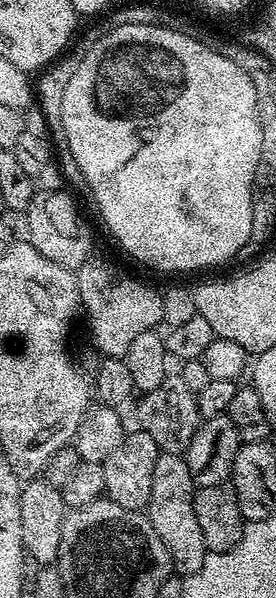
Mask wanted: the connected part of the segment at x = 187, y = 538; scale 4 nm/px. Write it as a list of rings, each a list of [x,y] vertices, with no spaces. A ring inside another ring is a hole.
[[[165,454],[158,456],[158,464],[154,464],[154,485],[150,488],[150,500],[146,517],[158,532],[158,540],[166,544],[166,552],[170,552],[172,569],[177,575],[187,576],[198,572],[208,555],[206,540],[202,540],[202,528],[198,525],[198,516],[194,516],[192,495],[194,487],[188,459],[184,454]]]

